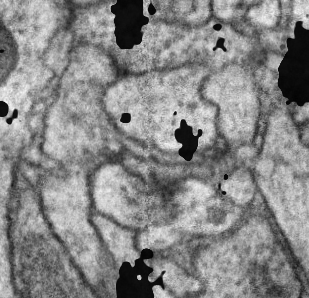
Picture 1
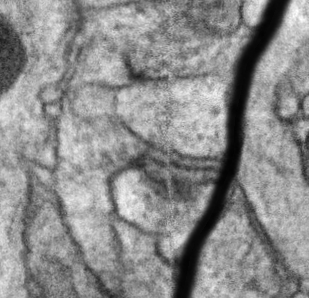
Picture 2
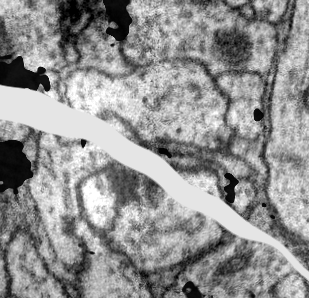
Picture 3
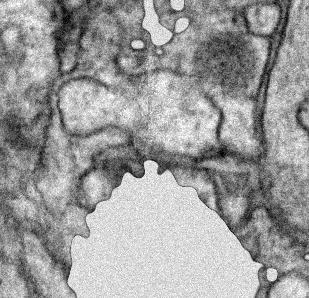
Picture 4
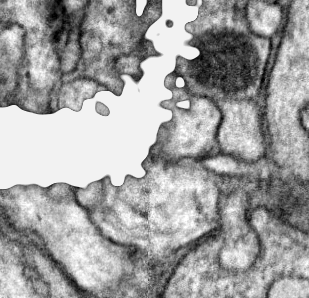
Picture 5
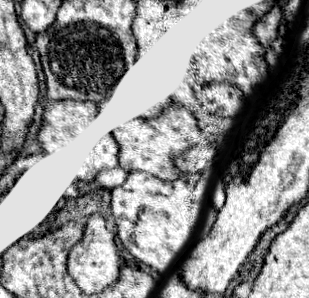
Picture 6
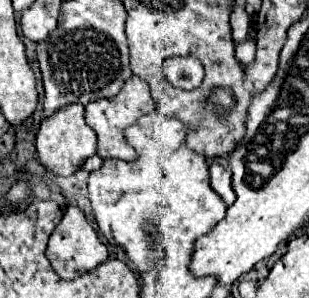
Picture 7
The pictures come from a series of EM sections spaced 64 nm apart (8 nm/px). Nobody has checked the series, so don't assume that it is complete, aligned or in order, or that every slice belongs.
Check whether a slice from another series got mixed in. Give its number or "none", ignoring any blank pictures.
none

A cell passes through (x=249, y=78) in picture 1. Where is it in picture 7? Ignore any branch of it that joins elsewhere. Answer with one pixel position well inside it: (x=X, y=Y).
(x=64, y=141)

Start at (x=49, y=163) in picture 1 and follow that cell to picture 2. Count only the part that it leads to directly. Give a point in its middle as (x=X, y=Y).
(x=45, y=155)

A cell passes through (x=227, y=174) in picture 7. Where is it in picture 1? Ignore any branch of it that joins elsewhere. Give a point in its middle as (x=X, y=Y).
(x=117, y=194)

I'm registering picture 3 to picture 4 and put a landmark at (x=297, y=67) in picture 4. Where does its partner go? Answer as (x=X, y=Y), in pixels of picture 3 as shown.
(x=305, y=53)

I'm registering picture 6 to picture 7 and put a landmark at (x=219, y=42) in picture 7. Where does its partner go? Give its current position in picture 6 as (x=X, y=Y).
(x=256, y=67)

